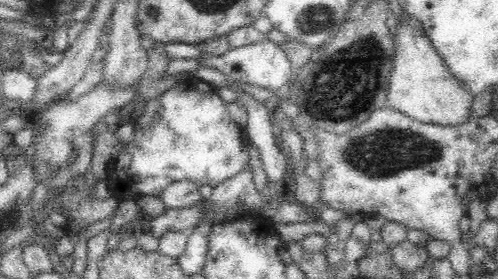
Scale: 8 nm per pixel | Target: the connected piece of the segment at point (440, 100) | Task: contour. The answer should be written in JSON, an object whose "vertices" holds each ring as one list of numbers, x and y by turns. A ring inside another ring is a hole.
{"vertices":[[402,16,395,26,389,27,393,34,393,68,389,79,386,107,403,113,421,123,459,125,471,116,474,96,462,87,450,73,431,40,416,29,409,18]]}

